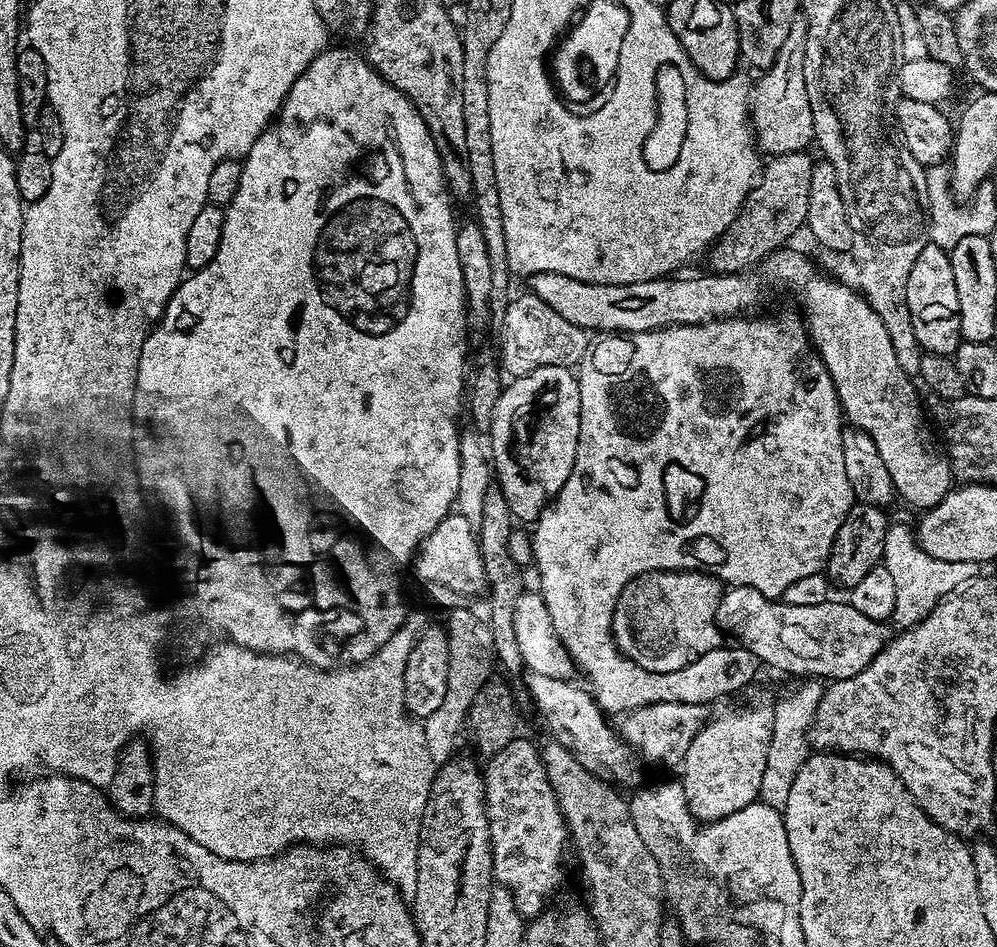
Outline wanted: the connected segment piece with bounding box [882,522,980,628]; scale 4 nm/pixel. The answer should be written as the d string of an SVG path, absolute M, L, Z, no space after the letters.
M891 523L883 546L882 566L894 583L895 609L891 619L900 628L909 628L924 619L934 605L949 593L976 579L980 574L979 563L974 561L946 561L932 558L918 547L913 529L904 524Z

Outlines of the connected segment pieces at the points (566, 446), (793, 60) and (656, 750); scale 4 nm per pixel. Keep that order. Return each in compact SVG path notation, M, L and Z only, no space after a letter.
M542 368L513 379L501 394L500 404L488 433L490 458L496 482L517 521L534 522L566 486L578 450L580 429L580 381L567 368Z
M796 19L790 26L790 34L786 34L786 42L782 42L782 50L778 50L776 60L769 68L763 69L761 76L764 77L762 77L757 84L754 84L750 92L750 127L754 133L754 143L761 153L768 152L764 154L767 154L769 157L781 156L787 152L803 152L809 147L807 144L811 145L813 143L814 120L811 118L810 101L807 97L806 83L803 77L803 58L805 55L804 47L806 46L806 36L807 30L803 19Z
M664 702L647 704L627 713L628 718L620 725L621 739L650 762L681 765L698 731L702 730L714 715L712 704Z

